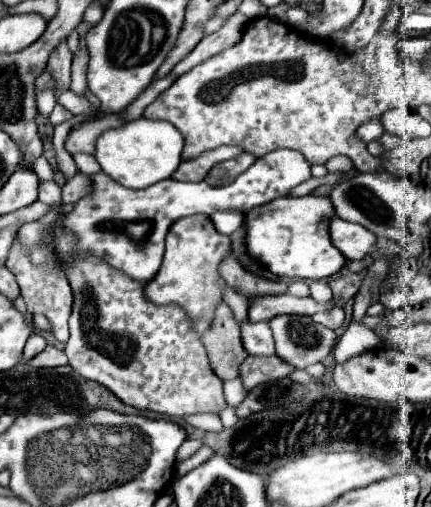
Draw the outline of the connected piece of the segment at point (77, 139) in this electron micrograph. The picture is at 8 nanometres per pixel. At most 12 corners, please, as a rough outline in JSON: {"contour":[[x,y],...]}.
{"contour":[[103,115],[71,129],[67,153],[95,155],[101,133],[125,125],[119,115]]}

